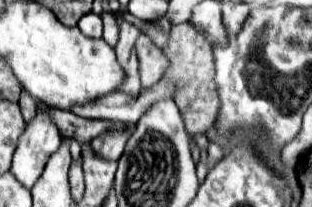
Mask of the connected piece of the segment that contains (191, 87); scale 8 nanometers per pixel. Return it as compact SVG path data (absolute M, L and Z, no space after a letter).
M183 21L171 27L171 43L163 51L171 61L171 67L167 69L165 77L175 79L183 85L175 95L175 103L185 119L187 131L191 133L191 137L199 131L205 133L215 123L215 115L219 111L219 95L213 81L215 63L213 63L211 43L207 43L207 37L201 31L197 31L191 21Z

